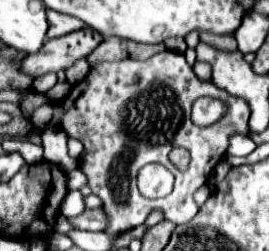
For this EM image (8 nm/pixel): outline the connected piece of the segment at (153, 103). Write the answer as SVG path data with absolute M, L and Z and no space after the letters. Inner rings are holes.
M165 49L163 53L153 55L147 61L101 61L91 65L87 77L73 87L73 91L53 103L45 93L35 89L17 89L21 93L19 109L25 119L41 105L57 105L63 109L59 119L59 129L69 137L75 137L83 143L83 153L79 155L79 169L87 175L87 185L93 195L103 201L103 211L107 215L105 233L129 231L135 225L141 225L151 209L163 207L167 221L179 225L195 217L197 205L193 193L207 183L213 167L227 153L229 135L241 133L249 135L247 117L251 113L243 97L233 97L227 91L219 89L213 81L201 81L193 73L193 67L185 61L183 53ZM197 97L217 97L229 105L229 113L213 123L211 127L197 127L191 123L191 105ZM179 145L191 153L191 165L187 171L177 171L167 155ZM161 163L169 165L175 175L175 189L163 199L145 199L137 189L137 171L139 165Z

